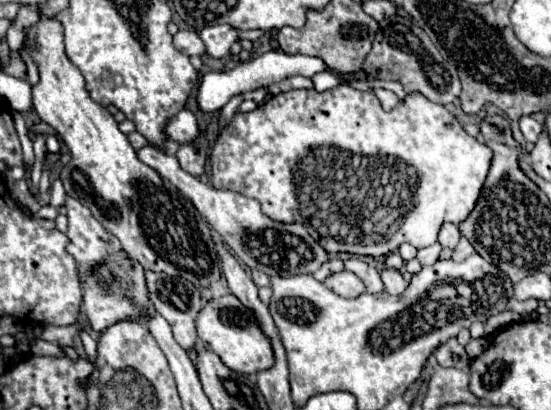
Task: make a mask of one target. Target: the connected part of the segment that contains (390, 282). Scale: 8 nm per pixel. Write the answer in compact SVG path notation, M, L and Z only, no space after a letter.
M392 268L380 270L380 278L382 278L388 294L402 294L408 286L408 282L402 278L402 274L398 270L392 270Z

